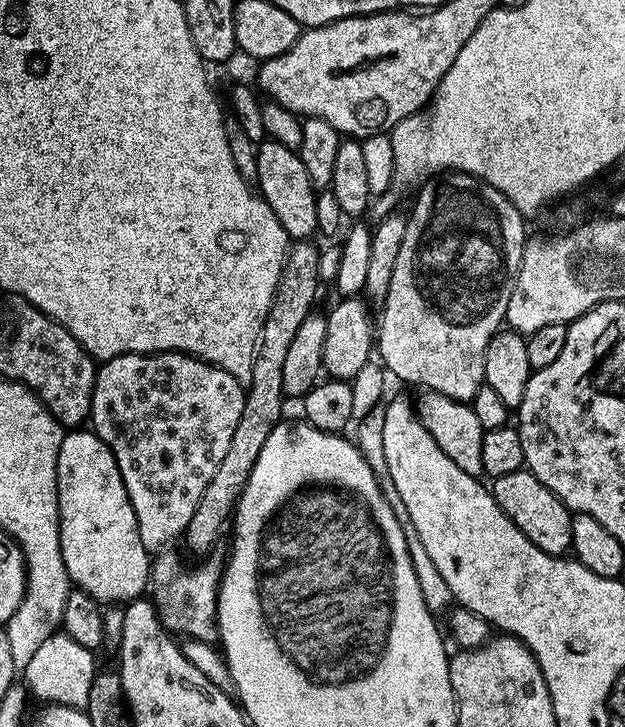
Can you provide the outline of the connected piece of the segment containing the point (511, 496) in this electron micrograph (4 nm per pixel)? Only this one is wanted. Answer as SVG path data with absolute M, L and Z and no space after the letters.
M521 470L514 474L502 474L491 481L490 491L492 497L498 502L498 506L542 550L551 556L564 556L572 547L572 517L573 513L568 511L568 507L538 482L534 474L527 470Z

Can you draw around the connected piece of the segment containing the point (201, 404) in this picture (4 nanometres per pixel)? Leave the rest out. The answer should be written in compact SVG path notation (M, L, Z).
M131 352L103 361L97 367L94 394L92 395L90 428L96 435L104 439L106 446L112 451L118 462L122 482L126 486L126 494L130 498L130 506L134 506L142 546L149 554L159 554L172 546L175 540L177 543L183 537L190 518L194 518L194 510L198 510L198 498L202 498L202 493L205 492L210 478L214 478L214 473L217 472L218 465L222 463L222 458L226 458L226 450L230 447L234 429L238 426L238 418L242 418L245 391L245 385L238 383L226 370L199 360L196 356L188 356L185 352L153 352L151 354Z

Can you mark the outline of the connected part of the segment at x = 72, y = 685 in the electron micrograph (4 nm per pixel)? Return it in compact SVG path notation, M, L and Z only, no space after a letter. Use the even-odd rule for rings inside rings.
M63 634L51 636L46 638L46 642L42 642L42 647L34 653L34 658L26 662L22 670L22 680L25 680L23 683L27 691L35 699L37 696L44 700L40 702L45 705L61 704L67 708L87 709L90 686L98 671L98 665L92 656L95 656L93 649L80 646L78 642L74 642L74 638Z

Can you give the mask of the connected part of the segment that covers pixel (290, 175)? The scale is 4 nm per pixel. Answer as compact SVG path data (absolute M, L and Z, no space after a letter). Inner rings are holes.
M265 138L257 143L256 161L258 162L258 178L255 183L258 185L259 195L263 196L270 210L274 210L278 222L282 222L282 230L286 230L286 234L293 241L308 240L312 238L312 235L315 237L318 232L318 206L316 205L318 189L310 182L310 174L306 174L306 166L302 166L300 153L282 146L282 142Z

